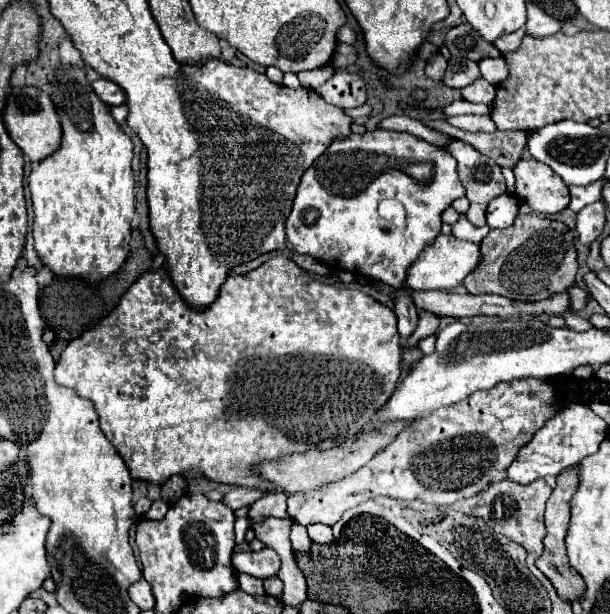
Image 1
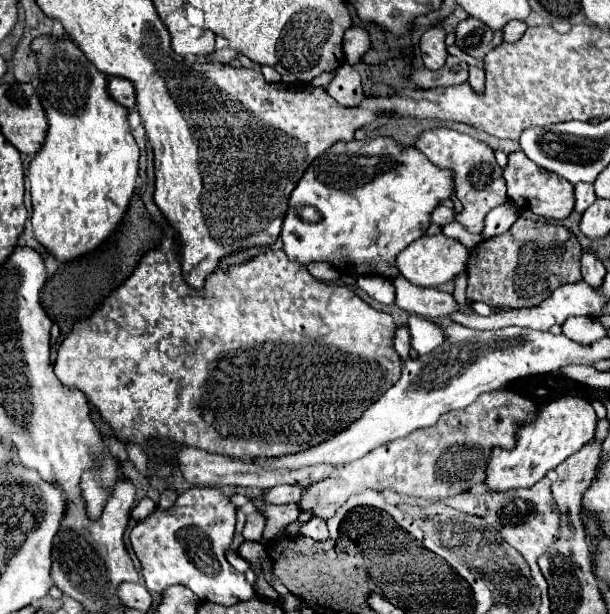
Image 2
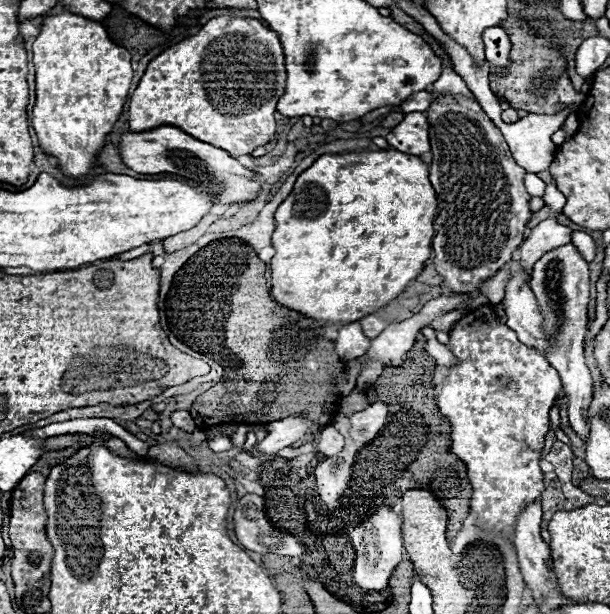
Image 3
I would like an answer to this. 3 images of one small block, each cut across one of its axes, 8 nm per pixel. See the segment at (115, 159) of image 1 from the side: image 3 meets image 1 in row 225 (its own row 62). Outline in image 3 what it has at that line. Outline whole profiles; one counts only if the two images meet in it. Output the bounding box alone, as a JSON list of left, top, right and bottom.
[32,10,134,178]

